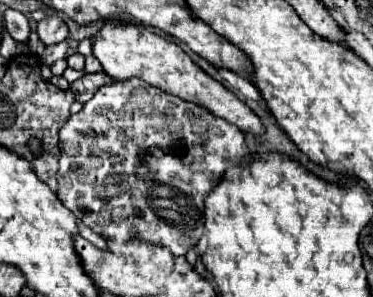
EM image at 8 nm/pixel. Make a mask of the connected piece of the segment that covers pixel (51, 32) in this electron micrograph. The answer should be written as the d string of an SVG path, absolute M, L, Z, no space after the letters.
M45 16L37 24L37 34L45 42L45 46L51 46L67 38L67 24L59 16Z

